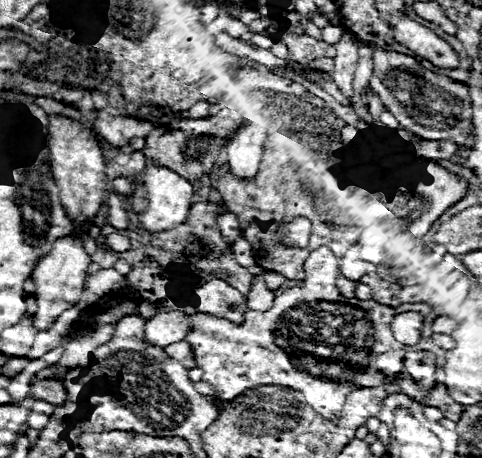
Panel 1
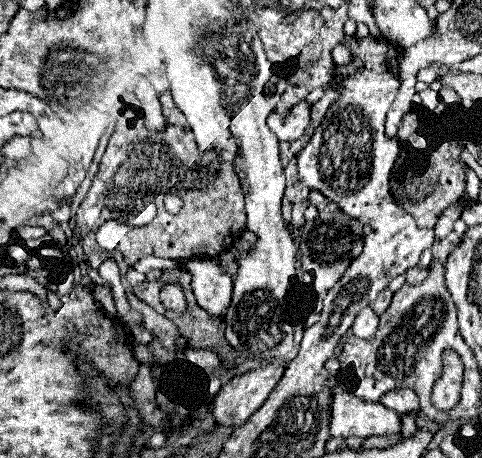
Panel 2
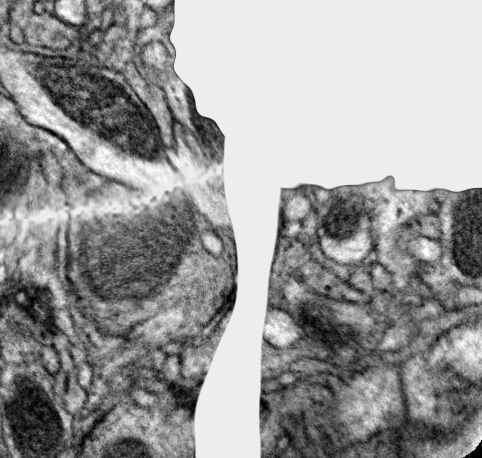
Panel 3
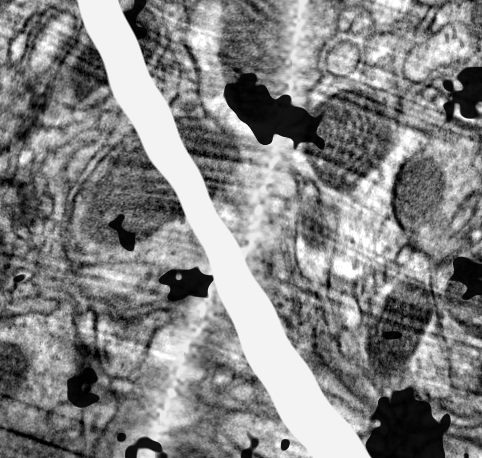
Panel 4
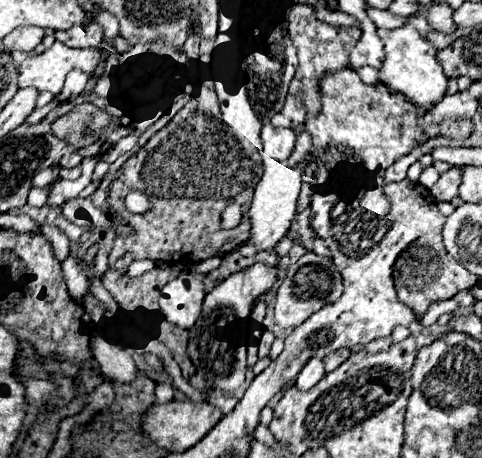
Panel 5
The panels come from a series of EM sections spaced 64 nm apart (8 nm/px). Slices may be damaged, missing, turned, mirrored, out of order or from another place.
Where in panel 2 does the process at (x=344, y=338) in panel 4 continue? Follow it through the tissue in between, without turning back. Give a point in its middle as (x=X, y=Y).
(x=421, y=321)

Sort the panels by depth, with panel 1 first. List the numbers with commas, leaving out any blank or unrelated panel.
1, 4, 3, 5, 2

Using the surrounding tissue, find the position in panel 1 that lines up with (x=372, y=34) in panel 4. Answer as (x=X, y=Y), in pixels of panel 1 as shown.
(x=434, y=359)

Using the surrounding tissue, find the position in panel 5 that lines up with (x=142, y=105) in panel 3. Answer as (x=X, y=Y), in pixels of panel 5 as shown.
(x=286, y=91)

